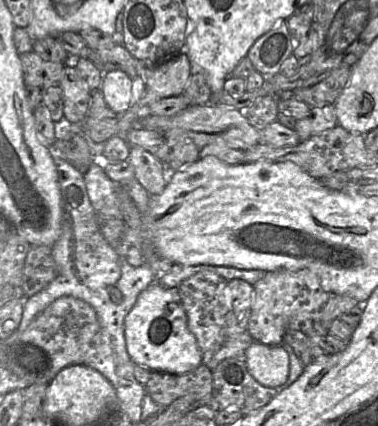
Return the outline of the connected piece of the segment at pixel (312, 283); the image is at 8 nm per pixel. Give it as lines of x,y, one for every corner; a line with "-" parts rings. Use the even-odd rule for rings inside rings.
278,269
268,271
253,285
252,313
248,322
248,332
254,341
269,346
284,343
289,323
302,312
319,313
328,302
330,293
323,290
318,276
309,269
289,271

